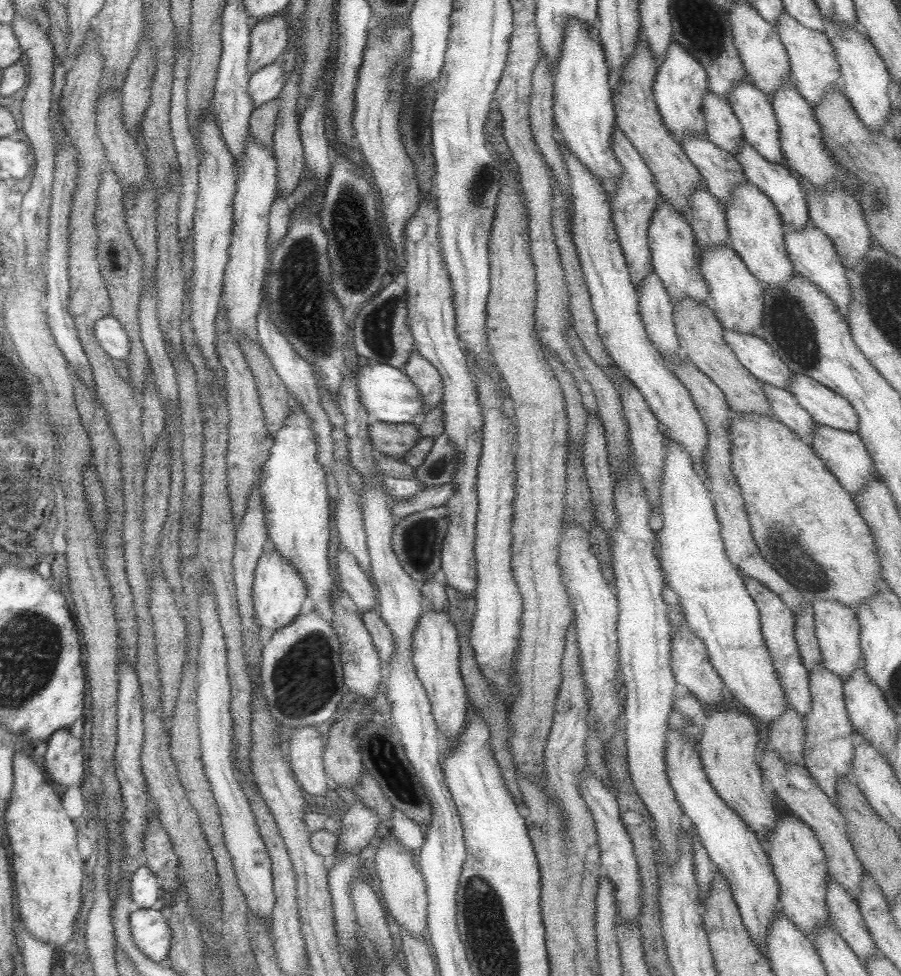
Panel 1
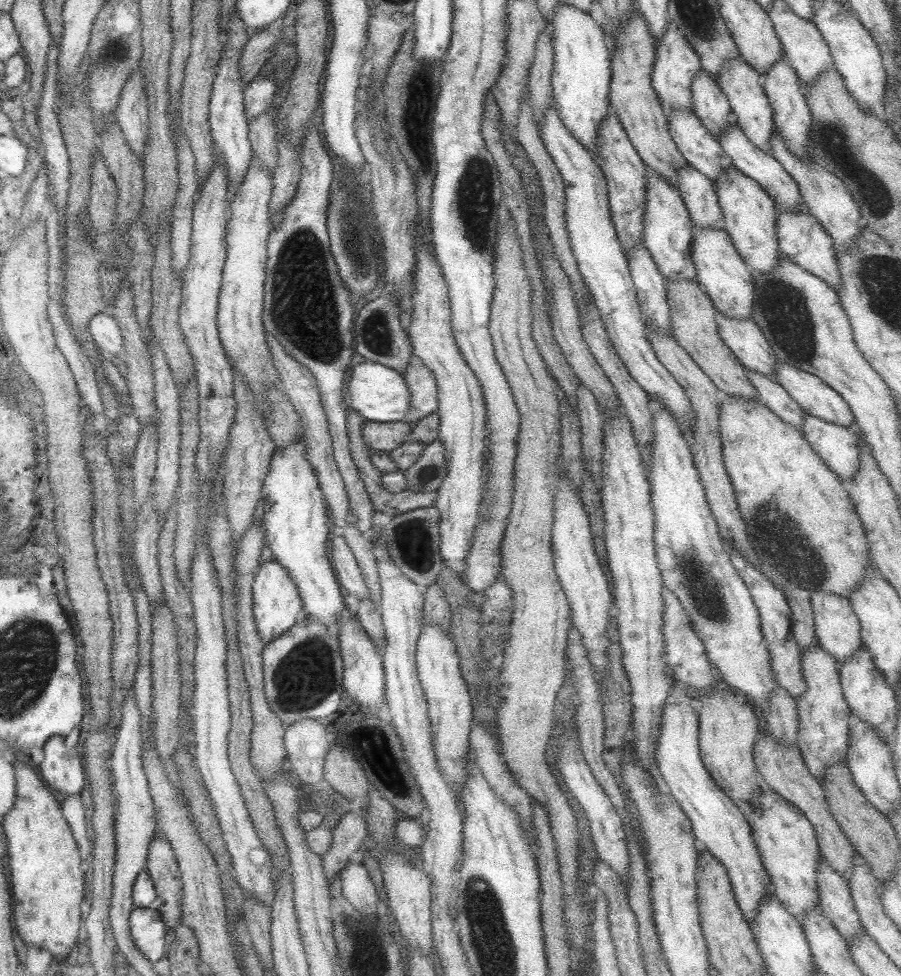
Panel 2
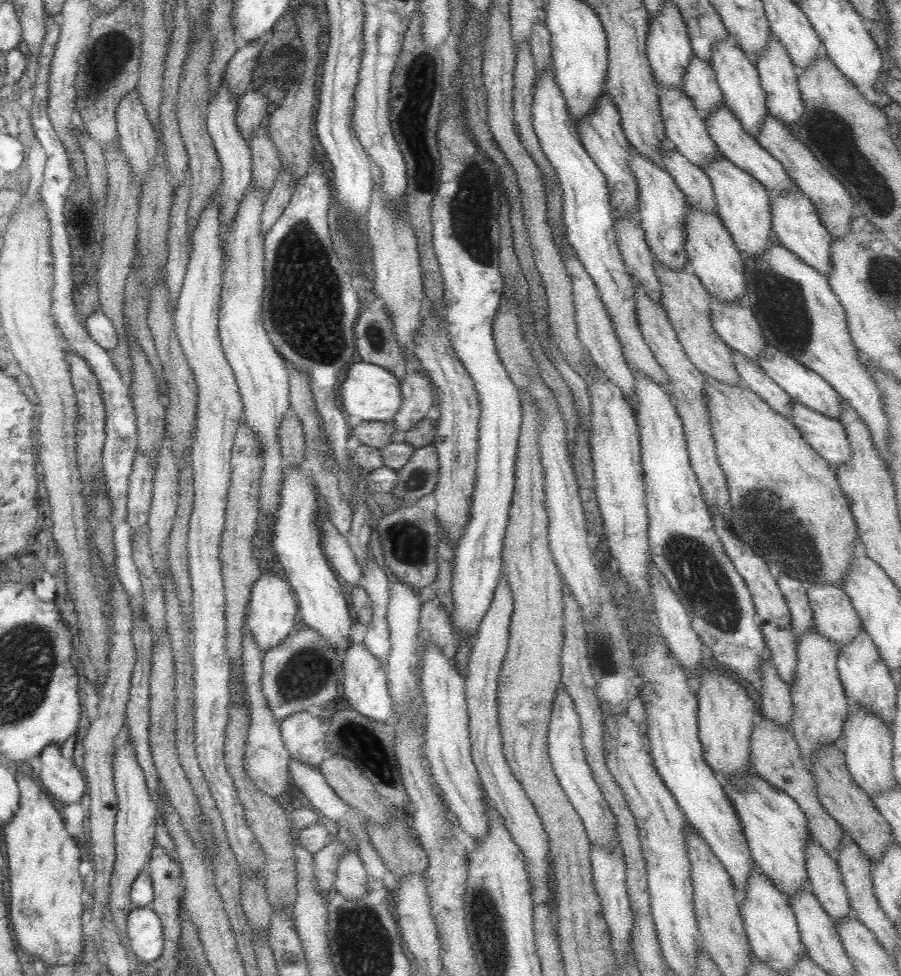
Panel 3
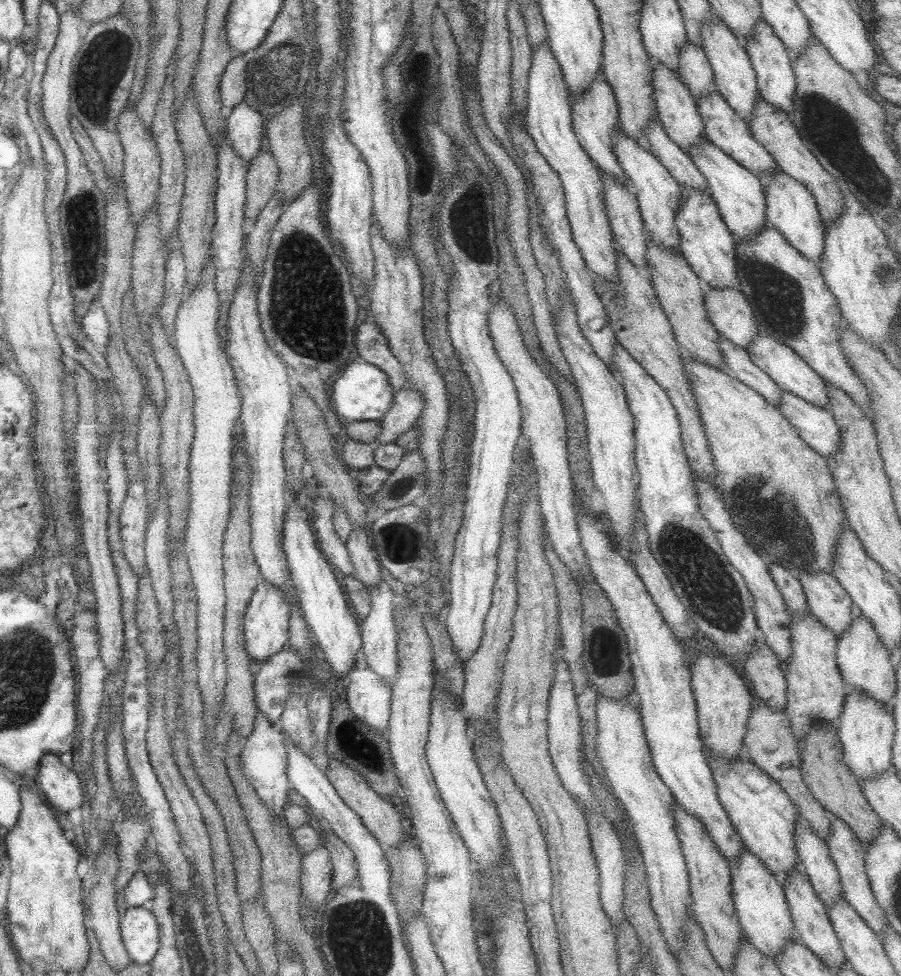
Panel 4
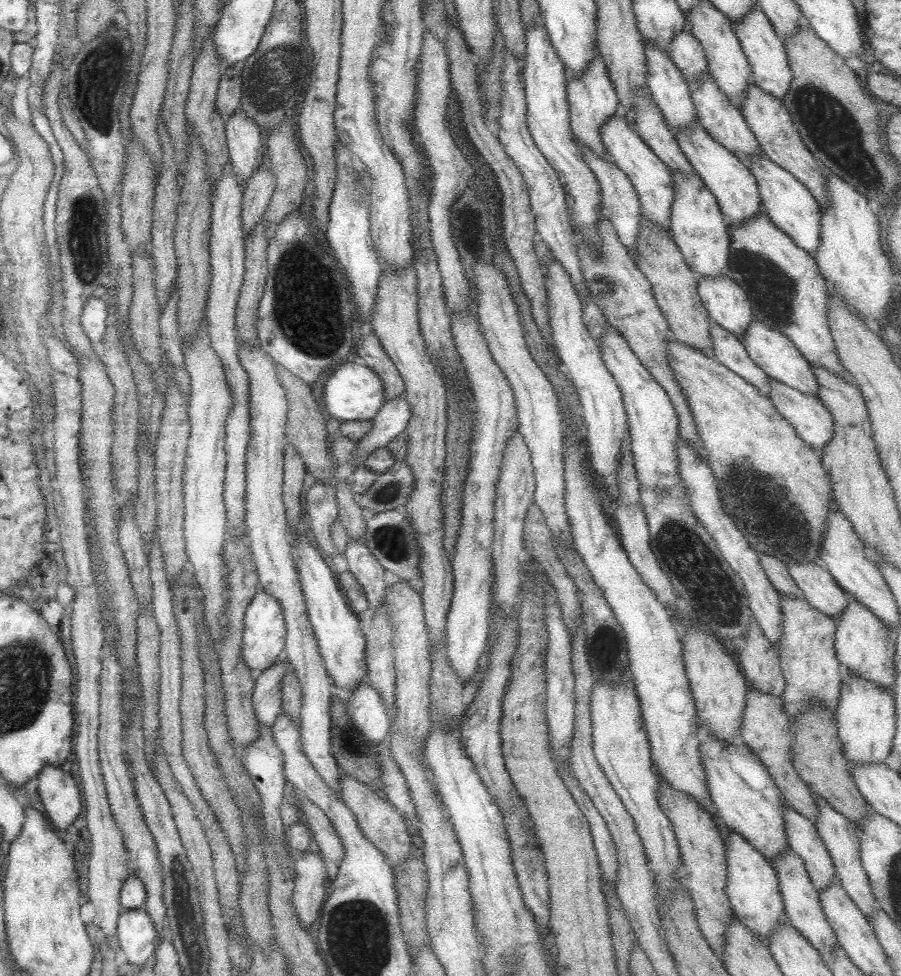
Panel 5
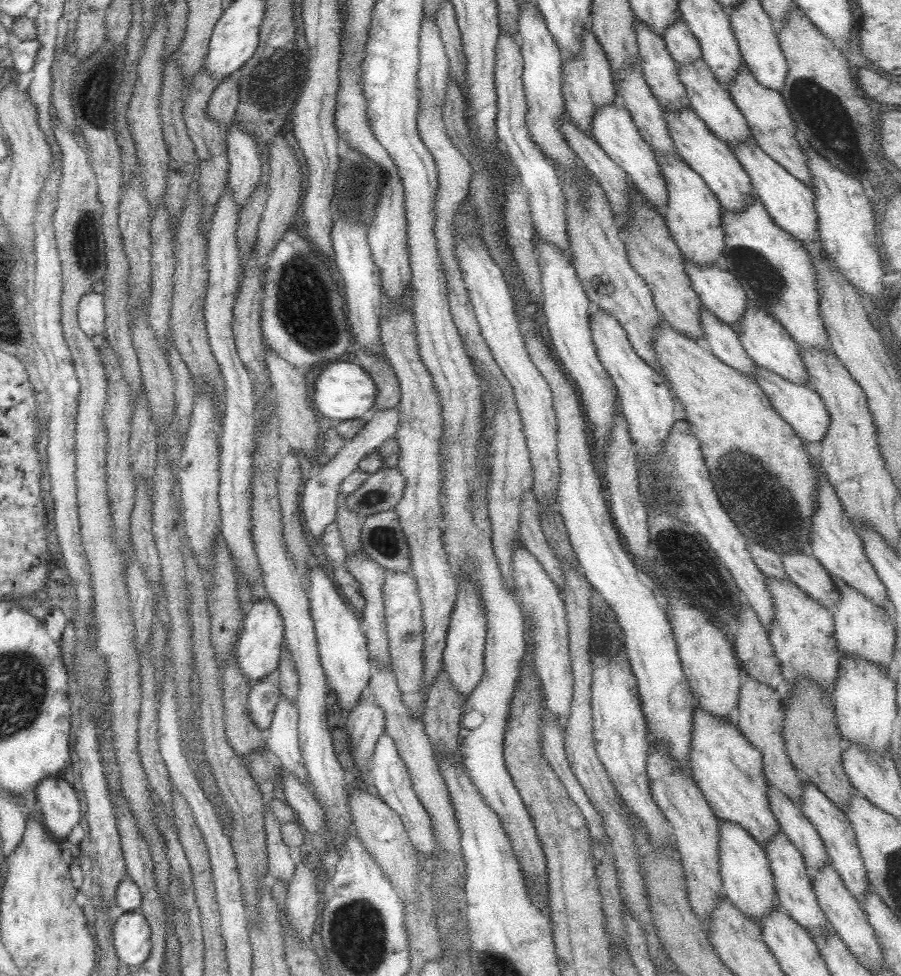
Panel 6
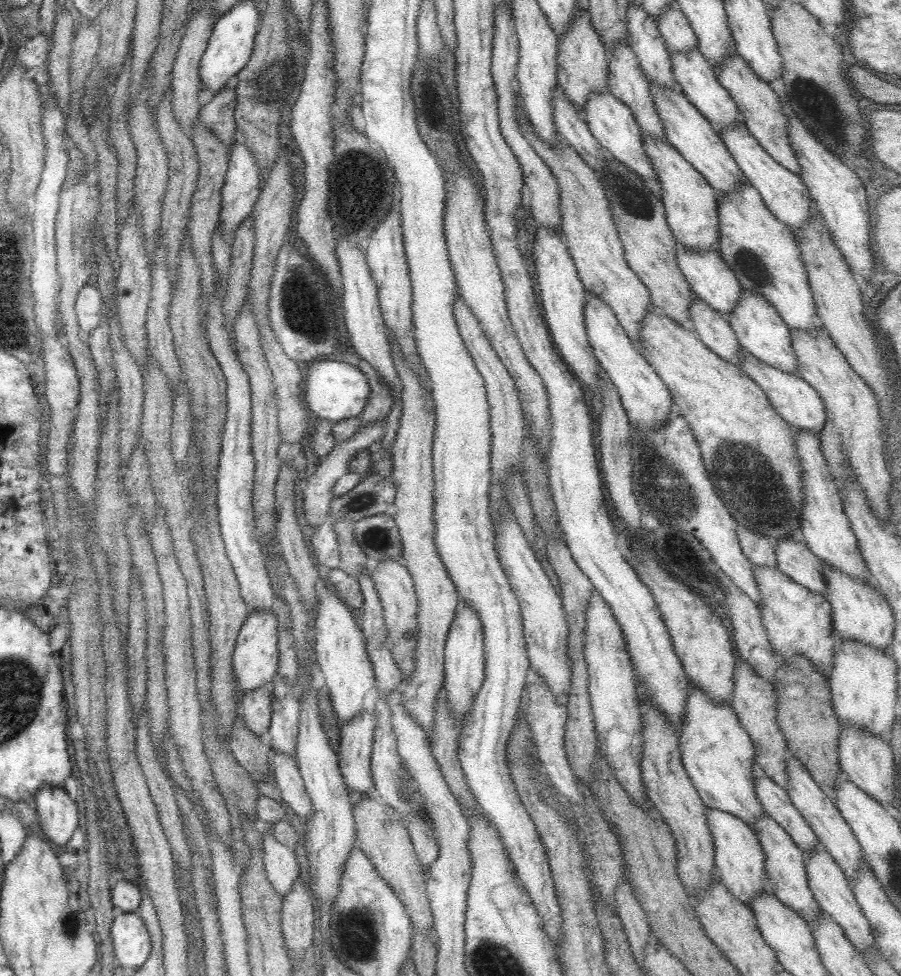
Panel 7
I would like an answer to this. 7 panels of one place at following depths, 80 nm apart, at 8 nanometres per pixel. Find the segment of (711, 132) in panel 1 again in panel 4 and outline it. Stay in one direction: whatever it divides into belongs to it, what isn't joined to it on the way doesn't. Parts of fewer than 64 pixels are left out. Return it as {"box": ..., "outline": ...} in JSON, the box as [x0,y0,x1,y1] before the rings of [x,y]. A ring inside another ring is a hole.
{"box":[678,40,713,100],"outline":[[[685,40],[678,54],[678,66],[678,80],[689,89],[694,100],[713,89],[713,72],[700,46]]]}

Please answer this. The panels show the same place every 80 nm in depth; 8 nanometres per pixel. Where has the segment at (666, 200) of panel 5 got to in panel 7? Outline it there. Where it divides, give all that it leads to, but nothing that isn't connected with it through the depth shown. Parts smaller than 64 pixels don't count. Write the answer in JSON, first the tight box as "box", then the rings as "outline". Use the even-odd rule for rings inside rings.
{"box":[582,90,658,185],"outline":[[[605,90],[598,92],[596,95],[591,95],[585,101],[582,115],[587,123],[588,131],[601,149],[605,149],[615,161],[625,165],[630,171],[637,174],[638,177],[649,179],[658,185],[653,167],[644,153],[640,128],[628,106],[625,106],[625,104]]]}

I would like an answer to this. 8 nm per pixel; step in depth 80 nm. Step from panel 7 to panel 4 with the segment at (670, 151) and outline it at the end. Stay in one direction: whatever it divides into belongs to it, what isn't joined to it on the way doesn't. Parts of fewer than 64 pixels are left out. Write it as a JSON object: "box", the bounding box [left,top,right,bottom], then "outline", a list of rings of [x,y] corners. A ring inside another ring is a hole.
{"box":[675,187,736,289],"outline":[[[680,187],[680,199],[675,213],[675,230],[678,238],[678,252],[686,260],[689,268],[700,278],[704,286],[714,289],[736,288],[735,278],[735,238],[725,228],[718,208],[710,194]]]}

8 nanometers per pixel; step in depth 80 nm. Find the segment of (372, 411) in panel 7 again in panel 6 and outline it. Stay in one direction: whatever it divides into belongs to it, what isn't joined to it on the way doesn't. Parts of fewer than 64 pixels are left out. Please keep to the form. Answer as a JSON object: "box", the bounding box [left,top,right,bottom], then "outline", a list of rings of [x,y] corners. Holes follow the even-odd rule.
{"box":[356,348,399,411],"outline":[[[357,348],[356,363],[371,377],[376,388],[373,410],[385,411],[393,408],[399,402],[398,384],[390,366],[370,354],[366,350]]]}

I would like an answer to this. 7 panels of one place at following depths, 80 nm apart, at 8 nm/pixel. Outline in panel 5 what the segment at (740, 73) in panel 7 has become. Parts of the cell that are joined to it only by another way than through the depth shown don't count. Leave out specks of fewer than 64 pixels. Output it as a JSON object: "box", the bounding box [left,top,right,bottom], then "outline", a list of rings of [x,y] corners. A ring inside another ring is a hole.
{"box":[740,83,828,210],"outline":[[[751,83],[744,88],[744,98],[740,100],[740,111],[749,130],[755,137],[762,155],[801,181],[801,184],[808,188],[811,196],[823,210],[828,203],[828,192],[826,192],[825,188],[823,168],[817,164],[809,149],[805,148],[791,120],[791,115],[784,107],[782,100],[763,92]]]}

